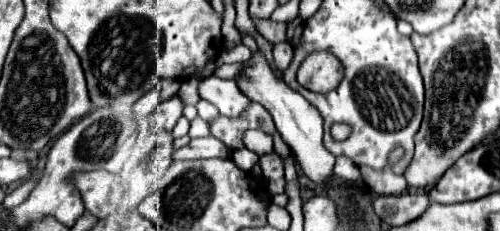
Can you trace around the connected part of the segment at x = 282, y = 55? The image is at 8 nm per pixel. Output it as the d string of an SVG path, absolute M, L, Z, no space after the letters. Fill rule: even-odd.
M282 42L282 44L276 44L276 46L274 46L274 62L276 62L276 66L278 66L280 70L286 70L286 68L290 66L292 56L294 56L292 44Z

